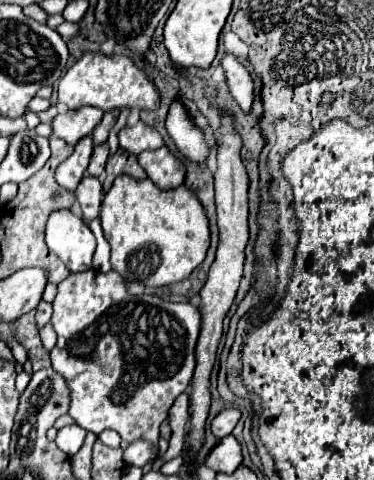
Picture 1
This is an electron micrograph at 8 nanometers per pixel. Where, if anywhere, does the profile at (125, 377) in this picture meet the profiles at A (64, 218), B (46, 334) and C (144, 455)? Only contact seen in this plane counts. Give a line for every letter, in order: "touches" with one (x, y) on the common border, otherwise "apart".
A: touches (81, 272)
B: touches (56, 336)
C: touches (145, 441)

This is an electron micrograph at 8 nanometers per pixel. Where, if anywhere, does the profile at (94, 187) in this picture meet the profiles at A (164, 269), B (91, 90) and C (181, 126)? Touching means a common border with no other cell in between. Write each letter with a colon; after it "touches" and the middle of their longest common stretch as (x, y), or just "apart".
A: touches (100, 205)
B: apart
C: apart

